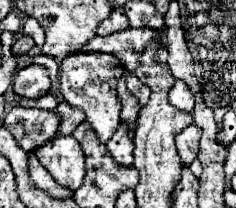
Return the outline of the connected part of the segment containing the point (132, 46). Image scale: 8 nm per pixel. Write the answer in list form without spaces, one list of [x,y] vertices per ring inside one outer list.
[[[126,28],[110,36],[94,36],[88,44],[80,46],[80,52],[108,52],[116,56],[130,72],[140,66],[140,56],[148,42],[160,40],[162,32],[152,28]]]

